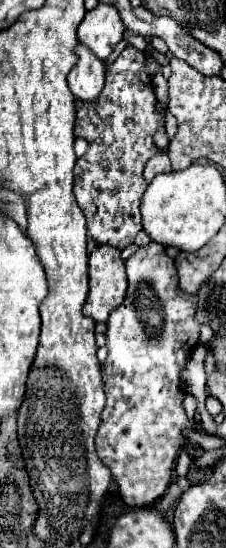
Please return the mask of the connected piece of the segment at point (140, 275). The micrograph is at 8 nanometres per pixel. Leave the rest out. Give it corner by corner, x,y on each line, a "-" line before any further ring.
150,242
148,246
138,248
126,260
126,274
126,298
108,318
108,358
102,364
106,406
102,410
100,428
96,434
96,452
110,468
122,500
128,506
148,506
156,502
170,486
176,458
186,442
186,438
182,436
182,428
192,428
182,408
182,398
186,392
180,382
180,370
186,364
190,350
198,344
200,322
196,320
196,296
186,294
178,288
176,266
174,260
166,256
164,246

